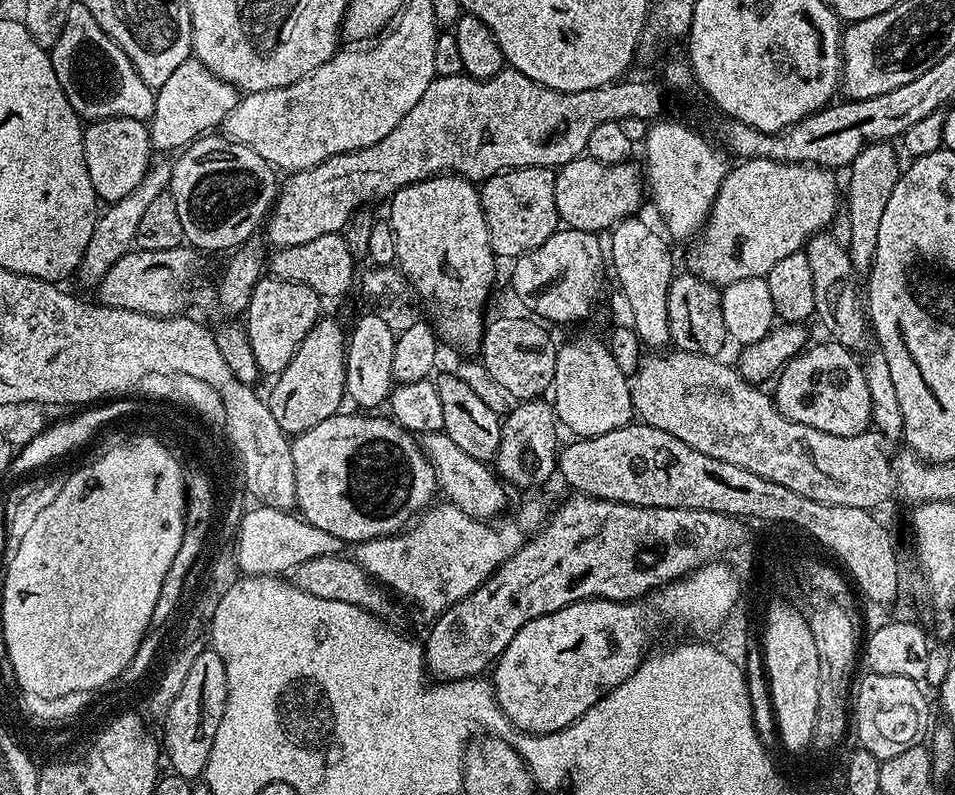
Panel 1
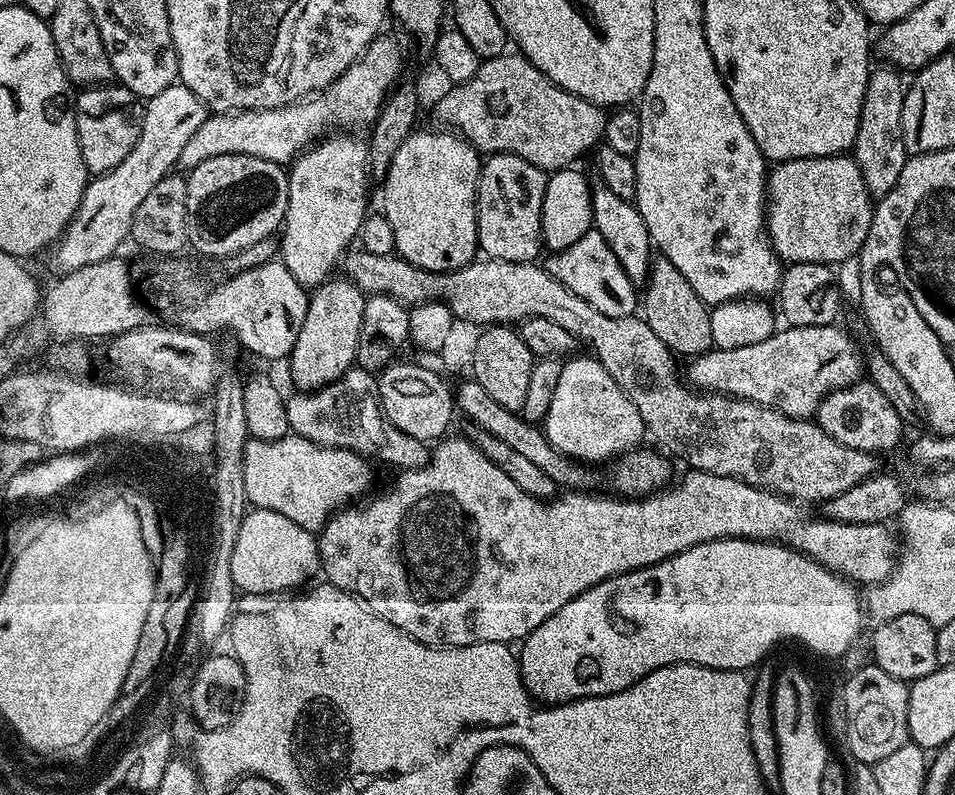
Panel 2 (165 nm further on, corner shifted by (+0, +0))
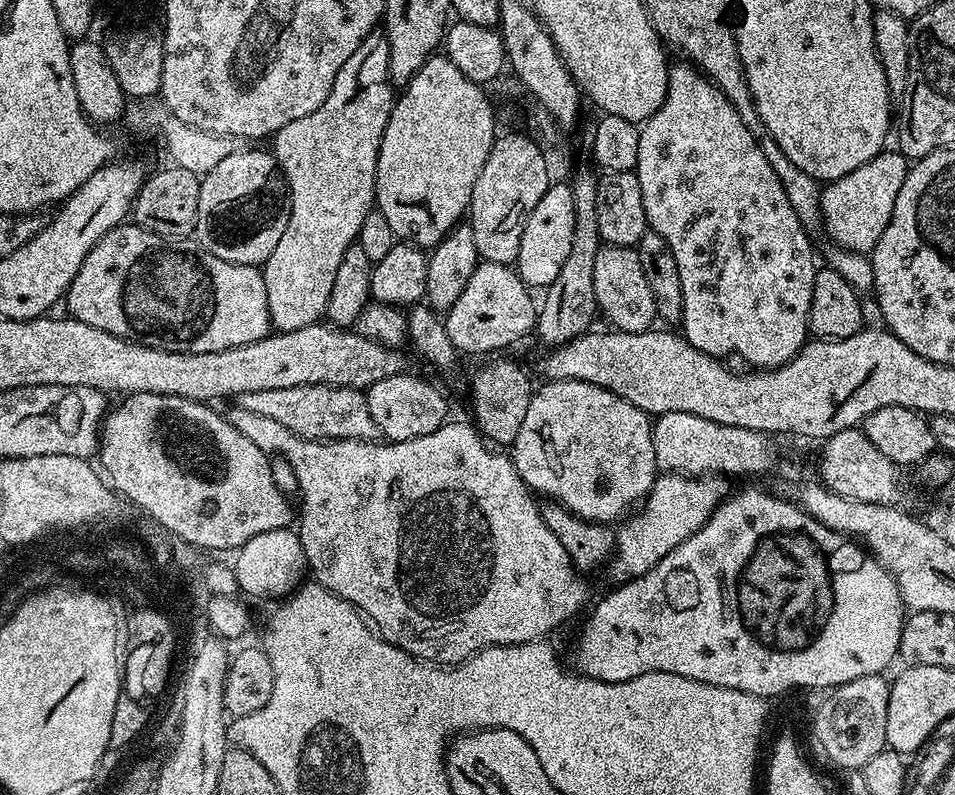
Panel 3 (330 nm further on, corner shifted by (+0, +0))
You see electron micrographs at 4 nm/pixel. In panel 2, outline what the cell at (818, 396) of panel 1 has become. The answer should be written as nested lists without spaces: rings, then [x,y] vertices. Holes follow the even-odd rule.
[[[857,382],[849,388],[834,390],[816,407],[814,420],[821,430],[838,442],[873,454],[890,451],[906,431],[898,410],[894,410],[894,406],[890,406],[889,400],[882,395],[882,390],[870,382]]]

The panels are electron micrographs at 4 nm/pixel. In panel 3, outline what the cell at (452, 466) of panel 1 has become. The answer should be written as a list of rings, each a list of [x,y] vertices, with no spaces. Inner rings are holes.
[[[311,384],[310,386],[286,386],[282,390],[254,390],[239,397],[239,407],[252,410],[254,414],[263,414],[282,422],[288,432],[307,440],[370,440],[375,441],[378,433],[374,418],[370,418],[366,406],[366,395],[359,388],[331,388],[329,384]]]

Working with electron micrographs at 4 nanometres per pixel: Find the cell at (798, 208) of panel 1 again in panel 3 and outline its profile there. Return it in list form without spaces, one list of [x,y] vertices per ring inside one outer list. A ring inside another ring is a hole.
[[[885,150],[870,158],[868,164],[858,166],[858,170],[850,170],[850,174],[825,183],[820,194],[823,235],[828,235],[837,248],[871,253],[890,222],[890,214],[894,214],[894,201],[898,199],[898,190],[902,190],[902,182],[906,182],[909,167],[910,161],[903,152]]]

